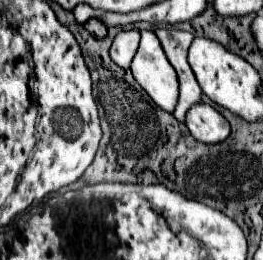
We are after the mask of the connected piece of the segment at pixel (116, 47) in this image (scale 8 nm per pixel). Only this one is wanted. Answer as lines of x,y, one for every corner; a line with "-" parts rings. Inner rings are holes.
122,30
114,36
114,42
110,46
110,58
122,66
122,68
128,68
134,54
136,54
136,48
138,48
138,42
140,42
140,34
138,30

